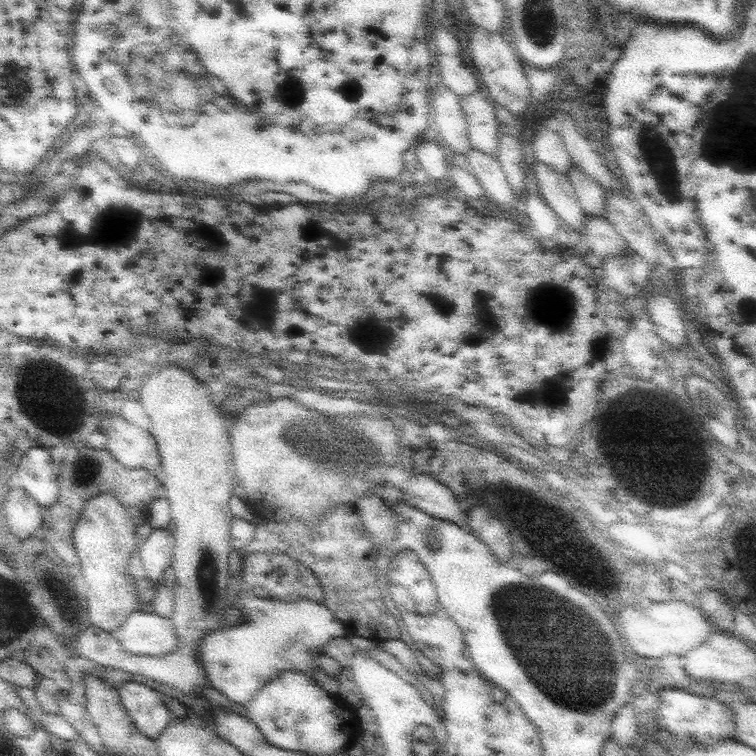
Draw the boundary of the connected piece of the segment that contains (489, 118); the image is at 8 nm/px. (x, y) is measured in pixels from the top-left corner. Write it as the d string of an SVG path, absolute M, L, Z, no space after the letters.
M473 92L465 98L461 98L461 110L467 118L467 138L471 148L481 150L485 154L497 156L497 130L501 128L501 122L495 118L493 100L485 92Z

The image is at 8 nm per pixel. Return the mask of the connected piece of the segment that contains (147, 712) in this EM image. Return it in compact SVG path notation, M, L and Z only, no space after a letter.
M125 682L117 690L137 730L147 738L159 738L171 722L171 714L163 704L163 696L151 690L149 684L139 682Z

